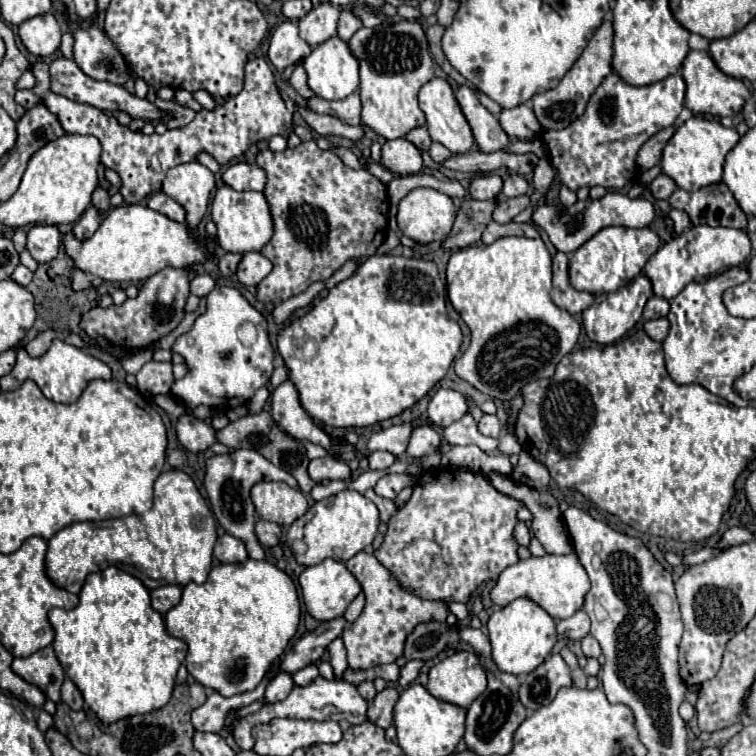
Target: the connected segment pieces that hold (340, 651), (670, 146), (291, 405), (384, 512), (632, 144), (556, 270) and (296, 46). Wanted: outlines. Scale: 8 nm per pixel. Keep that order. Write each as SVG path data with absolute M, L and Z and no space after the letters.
M336 637L328 647L328 653L330 653L330 665L334 669L336 675L342 675L346 669L348 669L348 661L346 661L346 649L344 649L344 643L340 637Z
M690 117L674 131L674 135L664 147L662 159L660 159L662 173L668 175L680 189L686 189L686 191L698 191L700 187L720 183L724 157L738 143L738 139L740 135L736 129L728 129L722 123L712 119Z
M290 381L280 383L272 391L270 413L272 413L272 419L276 421L276 425L284 433L292 435L294 439L304 439L314 445L322 445L324 449L332 447L332 439L302 409L300 399L298 399L298 391Z
M370 489L370 491L366 491L364 495L366 495L368 499L372 499L372 501L374 501L374 505L378 507L378 511L380 511L380 521L382 521L382 523L386 523L386 521L396 513L396 509L398 509L396 505L392 505L392 501L390 501L390 499L378 497L372 489Z
M616 73L604 77L600 87L590 95L586 111L560 131L542 133L542 143L548 149L548 159L556 169L558 179L570 189L602 185L606 189L622 189L634 181L636 151L662 127L674 125L684 109L684 79L670 75L662 81L634 87L624 83Z
M556 253L552 257L552 291L550 291L550 297L552 301L576 315L576 313L582 313L584 309L588 309L592 303L594 303L594 297L586 291L576 291L570 281L568 281L568 257L566 253Z
M284 21L278 25L270 37L270 49L268 49L268 59L276 67L276 71L282 75L284 69L296 61L302 61L308 57L312 47L304 43L298 35L298 25L296 21Z

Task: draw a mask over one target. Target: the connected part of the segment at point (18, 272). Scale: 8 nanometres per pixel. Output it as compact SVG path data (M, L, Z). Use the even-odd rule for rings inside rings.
M20 263L20 265L14 269L14 273L10 275L10 279L14 279L16 283L20 283L20 285L26 287L26 285L32 281L32 271L26 269L26 267Z

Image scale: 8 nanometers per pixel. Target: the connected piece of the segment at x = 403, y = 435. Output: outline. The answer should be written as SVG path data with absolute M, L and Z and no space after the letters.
M412 419L412 421L406 421L406 423L400 423L400 425L392 425L388 429L382 429L378 433L374 433L368 441L368 449L370 453L372 451L390 451L392 455L400 457L406 447L408 447L408 439L412 435L412 431L416 427L424 425L422 419Z

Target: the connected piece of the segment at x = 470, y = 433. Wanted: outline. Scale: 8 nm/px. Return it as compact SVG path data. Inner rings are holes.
M464 415L460 421L442 427L442 433L450 445L478 445L486 453L492 453L498 447L496 439L484 437L476 431L476 421L472 419L472 415Z

